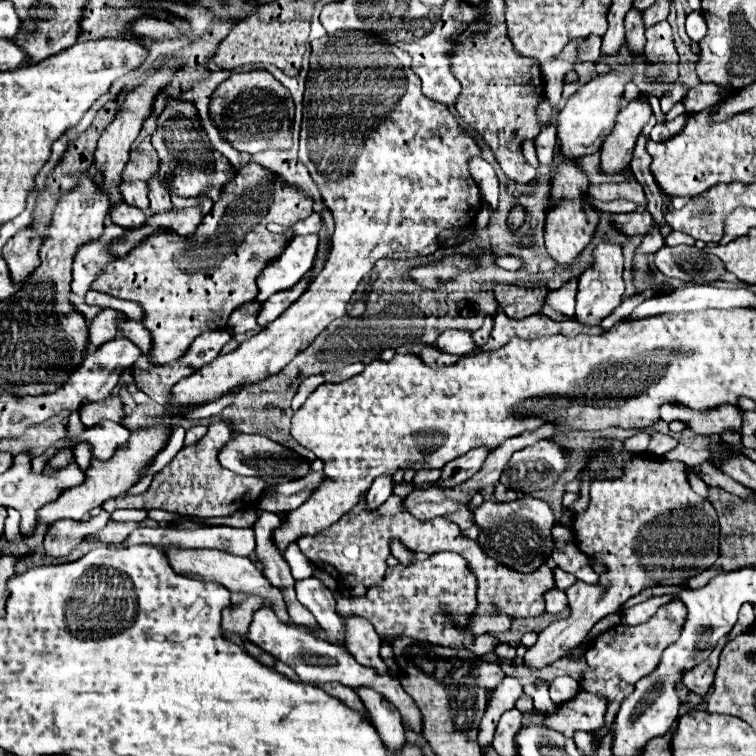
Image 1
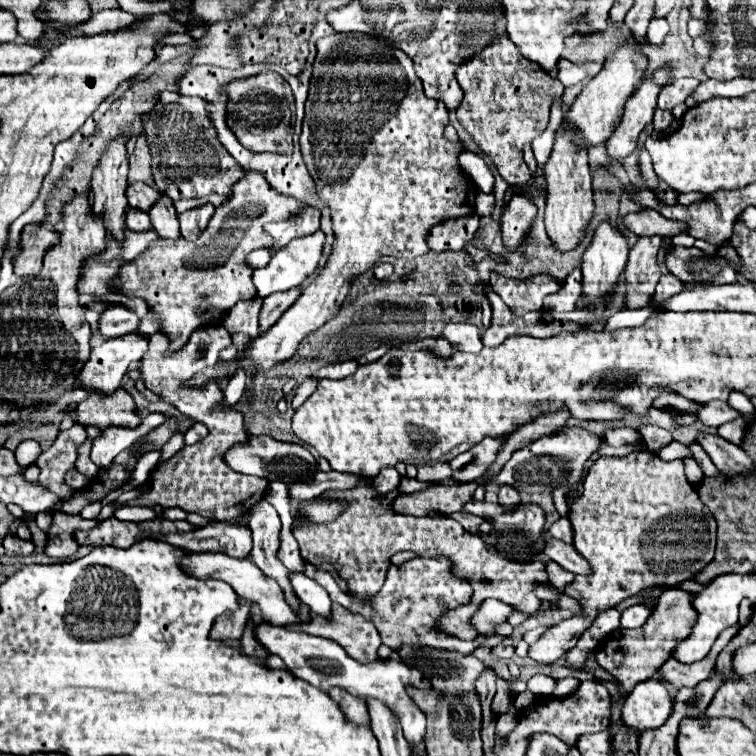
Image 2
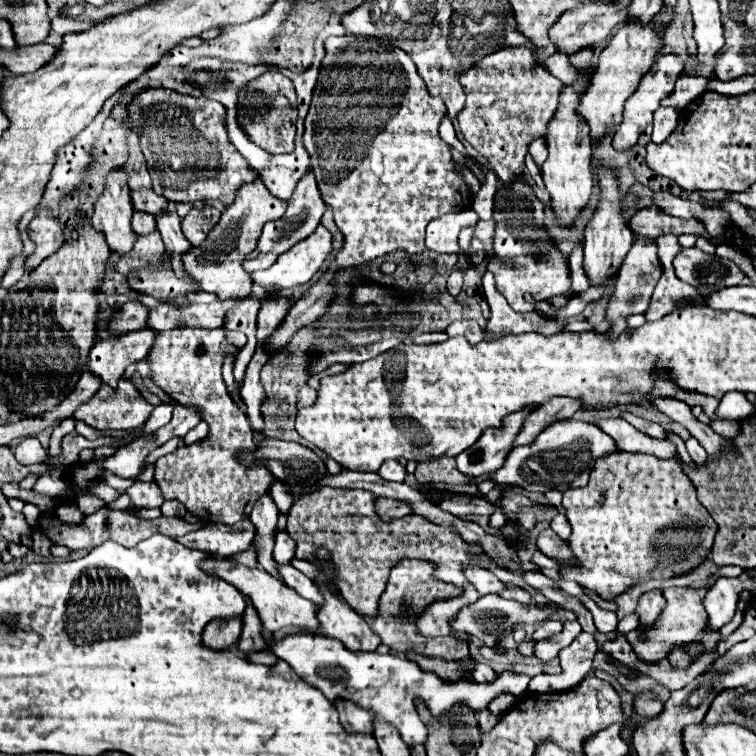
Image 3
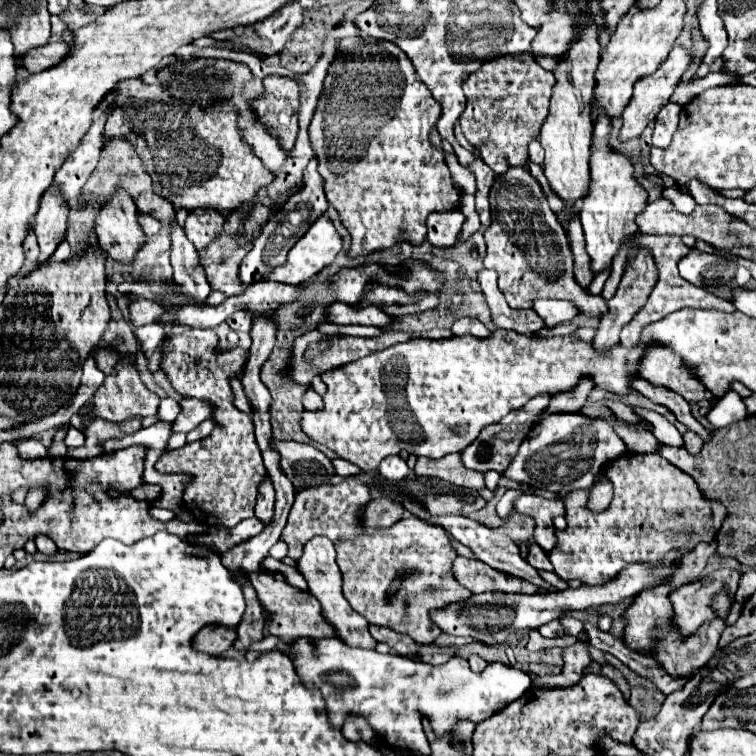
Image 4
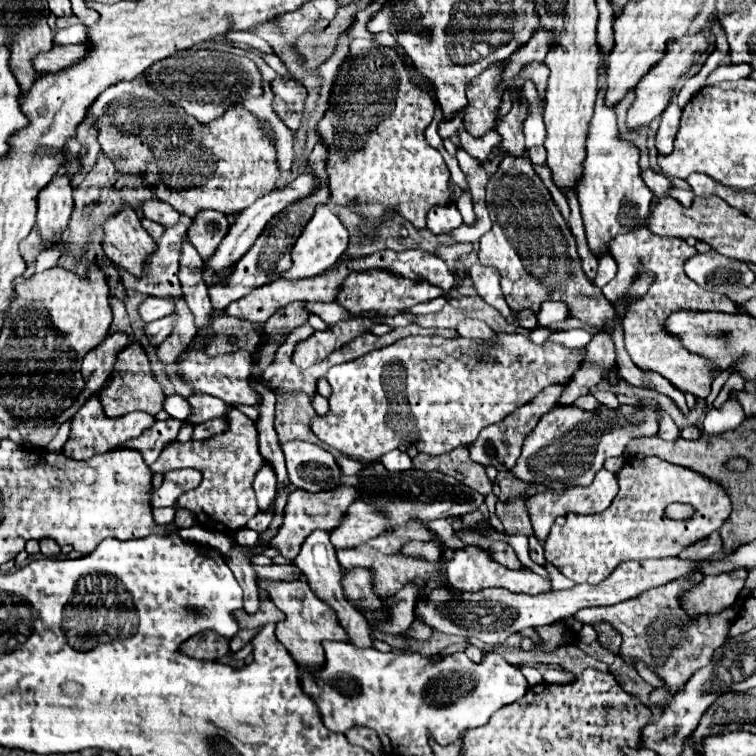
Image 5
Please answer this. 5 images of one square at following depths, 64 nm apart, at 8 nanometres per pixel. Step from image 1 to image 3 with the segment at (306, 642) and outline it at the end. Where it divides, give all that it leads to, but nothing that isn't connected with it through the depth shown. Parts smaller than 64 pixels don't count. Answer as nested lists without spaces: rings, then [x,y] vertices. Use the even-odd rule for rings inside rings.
[[[292,634],[282,638],[280,642],[270,640],[272,652],[286,660],[294,672],[308,682],[310,686],[324,692],[324,696],[330,702],[336,702],[338,698],[352,700],[356,706],[364,708],[378,720],[386,720],[392,724],[406,746],[418,746],[426,744],[424,736],[424,722],[418,718],[416,712],[416,698],[422,698],[432,718],[442,720],[450,714],[450,710],[456,704],[468,706],[474,714],[480,714],[484,708],[490,706],[490,702],[502,694],[510,694],[514,698],[520,698],[528,692],[530,676],[518,674],[518,672],[500,672],[494,682],[474,682],[470,676],[462,676],[460,680],[444,680],[436,676],[434,672],[422,670],[414,660],[398,658],[394,654],[378,654],[378,652],[352,652],[344,648],[344,644],[336,638],[328,636],[314,636],[314,634]]]

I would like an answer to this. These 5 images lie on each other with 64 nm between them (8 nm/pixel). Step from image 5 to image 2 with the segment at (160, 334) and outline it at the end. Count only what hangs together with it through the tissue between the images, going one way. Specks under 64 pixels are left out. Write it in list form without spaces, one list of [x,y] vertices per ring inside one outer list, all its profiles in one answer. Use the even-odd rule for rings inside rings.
[[[132,332],[128,336],[104,340],[100,346],[92,348],[76,384],[104,394],[114,392],[120,386],[130,362],[140,362],[148,350],[148,336]]]

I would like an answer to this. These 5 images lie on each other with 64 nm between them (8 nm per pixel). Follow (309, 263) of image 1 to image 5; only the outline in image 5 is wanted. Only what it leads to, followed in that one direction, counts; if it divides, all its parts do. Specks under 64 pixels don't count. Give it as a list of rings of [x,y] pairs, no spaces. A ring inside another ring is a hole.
[[[320,204],[320,208],[316,208],[312,220],[306,224],[304,232],[300,234],[300,238],[296,240],[296,244],[292,248],[292,262],[294,264],[292,264],[292,268],[288,272],[284,272],[284,278],[288,278],[288,280],[300,280],[300,278],[318,276],[318,274],[326,272],[346,252],[348,238],[350,238],[348,230],[338,220],[338,216],[326,204]]]

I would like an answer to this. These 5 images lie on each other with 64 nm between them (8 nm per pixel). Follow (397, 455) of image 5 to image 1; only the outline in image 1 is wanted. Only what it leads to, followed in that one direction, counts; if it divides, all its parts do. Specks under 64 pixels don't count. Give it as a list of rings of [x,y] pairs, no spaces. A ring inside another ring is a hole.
[[[378,476],[374,482],[372,482],[372,486],[370,486],[370,490],[368,490],[368,508],[378,508],[382,502],[386,502],[386,498],[392,494],[392,490],[394,490],[394,478],[392,476]]]

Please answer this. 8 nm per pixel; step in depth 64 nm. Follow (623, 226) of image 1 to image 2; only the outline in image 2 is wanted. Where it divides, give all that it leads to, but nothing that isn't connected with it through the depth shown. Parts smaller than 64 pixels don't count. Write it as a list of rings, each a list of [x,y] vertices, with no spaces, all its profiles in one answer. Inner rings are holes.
[[[644,208],[636,214],[628,214],[624,222],[626,222],[626,228],[636,236],[662,236],[664,238],[664,236],[676,236],[680,232],[686,232],[688,228],[684,222],[668,220],[652,208]]]

